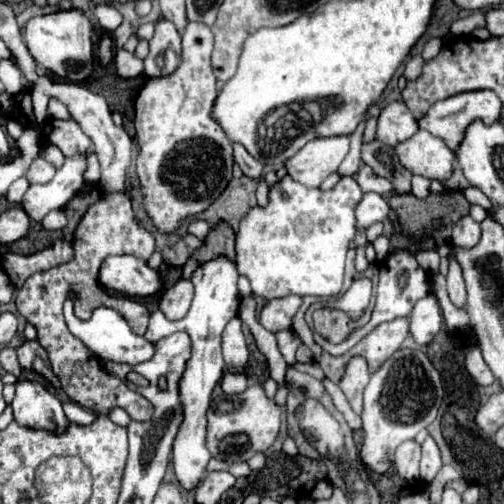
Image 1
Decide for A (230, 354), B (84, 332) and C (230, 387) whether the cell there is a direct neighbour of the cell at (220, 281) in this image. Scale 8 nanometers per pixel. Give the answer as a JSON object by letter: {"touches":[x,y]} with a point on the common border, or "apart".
{"A":{"touches":[221,343]},"B":{"touches":[148,339]},"C":{"touches":[221,377]}}

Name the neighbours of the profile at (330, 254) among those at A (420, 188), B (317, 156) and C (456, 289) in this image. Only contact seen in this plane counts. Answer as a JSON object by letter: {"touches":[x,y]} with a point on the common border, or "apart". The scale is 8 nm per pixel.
{"A":"apart","B":{"touches":[300,182]},"C":"apart"}

